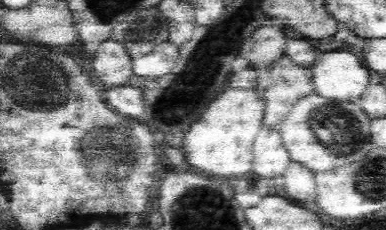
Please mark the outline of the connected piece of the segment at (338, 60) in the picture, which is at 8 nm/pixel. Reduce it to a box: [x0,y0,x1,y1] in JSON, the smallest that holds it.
[310,53,369,102]

